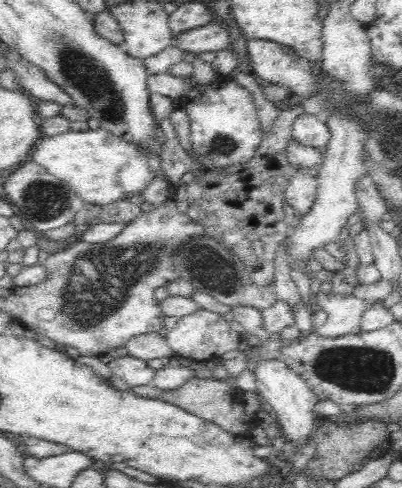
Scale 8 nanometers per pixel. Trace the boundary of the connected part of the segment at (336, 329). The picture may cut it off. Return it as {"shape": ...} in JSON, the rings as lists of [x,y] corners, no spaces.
{"shape":[[[319,294],[316,307],[327,313],[324,324],[317,326],[314,332],[324,339],[335,339],[352,334],[360,326],[362,312],[369,300],[357,299],[354,295]]]}

